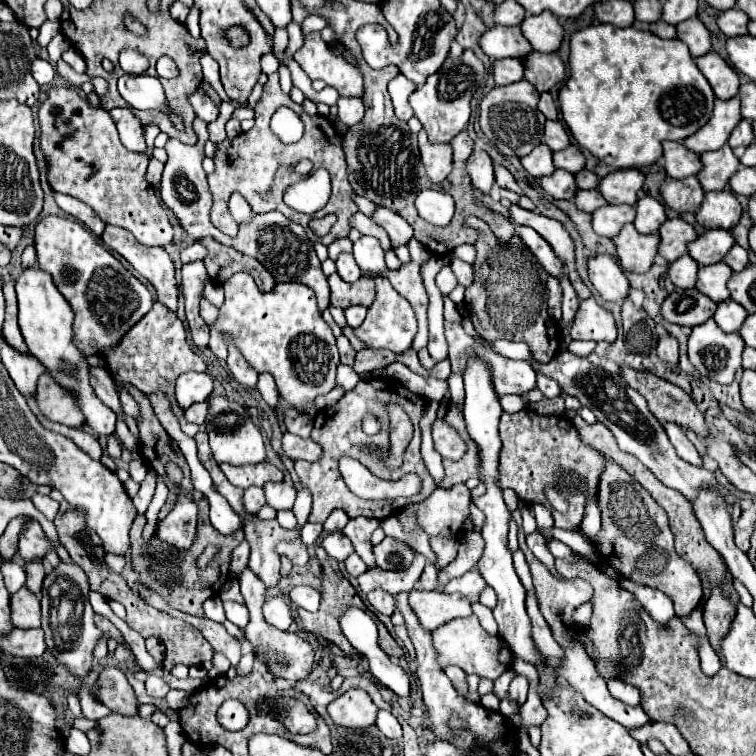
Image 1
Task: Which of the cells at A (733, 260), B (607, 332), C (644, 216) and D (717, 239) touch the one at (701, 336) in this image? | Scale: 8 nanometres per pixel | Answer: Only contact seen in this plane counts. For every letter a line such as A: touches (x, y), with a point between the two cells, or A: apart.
A: apart
B: apart
C: apart
D: apart

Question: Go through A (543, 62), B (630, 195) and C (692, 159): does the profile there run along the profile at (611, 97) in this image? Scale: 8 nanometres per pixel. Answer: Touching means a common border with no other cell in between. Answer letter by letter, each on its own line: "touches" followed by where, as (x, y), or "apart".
A: touches (566, 76)
B: touches (627, 168)
C: touches (667, 140)

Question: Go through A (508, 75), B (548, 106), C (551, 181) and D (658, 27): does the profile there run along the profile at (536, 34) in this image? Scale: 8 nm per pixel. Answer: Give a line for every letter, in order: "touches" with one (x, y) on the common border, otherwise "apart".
A: apart
B: apart
C: apart
D: apart

